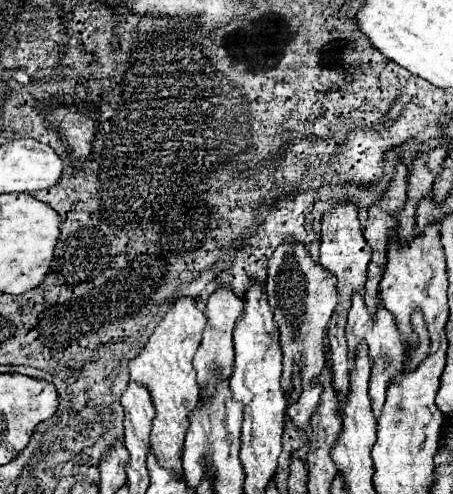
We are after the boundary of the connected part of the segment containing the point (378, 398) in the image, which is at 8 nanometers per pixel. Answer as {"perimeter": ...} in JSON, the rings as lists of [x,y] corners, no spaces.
{"perimeter":[[[356,293],[352,297],[352,303],[356,307],[350,309],[348,313],[348,327],[346,327],[346,339],[348,339],[348,361],[352,365],[354,357],[356,357],[356,349],[366,343],[368,345],[368,357],[372,359],[372,375],[370,375],[370,399],[372,399],[372,413],[374,417],[378,419],[380,413],[382,413],[382,405],[384,405],[384,399],[386,399],[386,385],[388,381],[400,371],[402,363],[404,363],[404,343],[402,343],[402,337],[396,329],[396,323],[394,323],[394,317],[392,313],[388,313],[384,309],[384,305],[380,303],[378,305],[378,311],[376,315],[370,315],[366,309],[364,309],[364,299],[360,293]]]}

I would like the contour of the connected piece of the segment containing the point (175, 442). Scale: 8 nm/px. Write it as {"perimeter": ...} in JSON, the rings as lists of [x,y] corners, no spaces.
{"perimeter":[[[180,297],[166,317],[160,321],[148,343],[144,345],[142,353],[130,361],[130,379],[144,385],[152,397],[156,417],[152,421],[152,435],[150,447],[158,459],[158,465],[172,471],[174,475],[182,477],[182,447],[184,435],[190,425],[190,413],[198,409],[198,383],[196,371],[192,367],[194,353],[200,345],[200,337],[204,333],[206,317],[198,311],[196,301],[190,297]]]}

